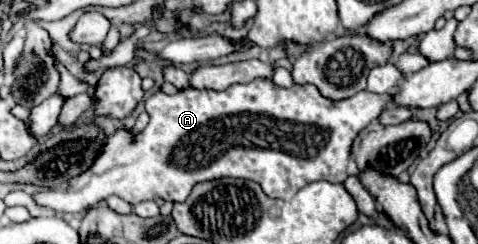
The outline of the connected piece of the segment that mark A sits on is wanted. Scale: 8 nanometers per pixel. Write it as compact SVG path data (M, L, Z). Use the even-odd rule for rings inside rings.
M253 80L249 84L233 84L223 92L215 90L179 90L169 96L165 92L155 92L145 100L145 110L151 120L143 132L135 134L129 128L119 128L103 144L97 160L77 178L69 182L67 188L59 192L41 188L33 198L41 208L53 212L85 212L99 200L109 196L119 196L129 204L139 204L143 200L163 198L169 202L185 202L195 184L217 180L217 178L243 178L253 180L269 198L291 200L303 186L325 180L343 184L349 176L349 148L357 134L371 124L381 110L389 106L389 96L393 94L373 94L359 92L345 100L325 100L313 84L295 84L291 88L277 88L271 80Z

